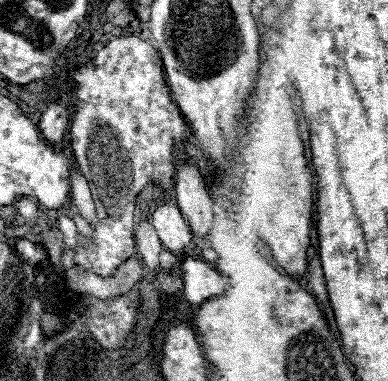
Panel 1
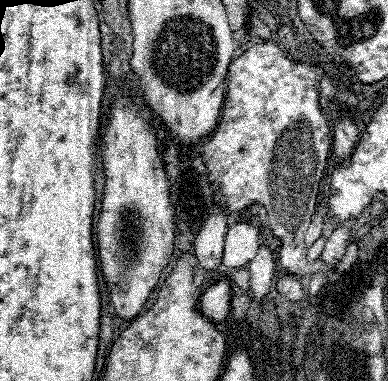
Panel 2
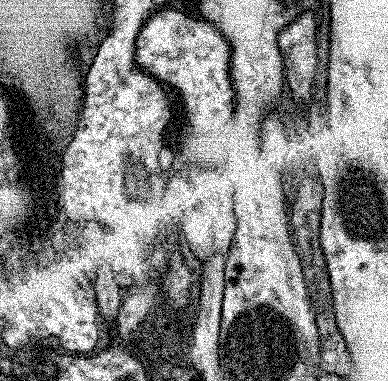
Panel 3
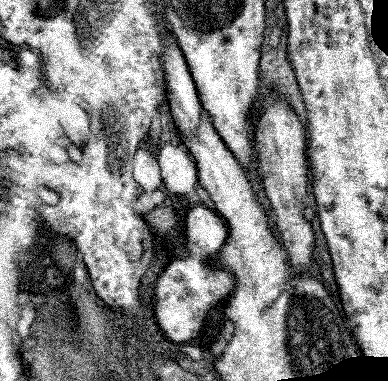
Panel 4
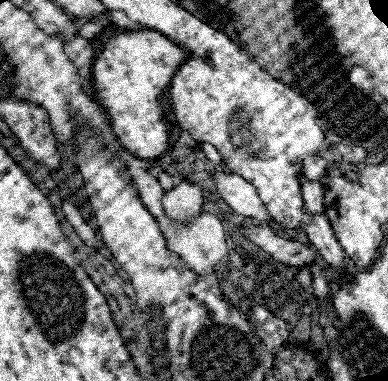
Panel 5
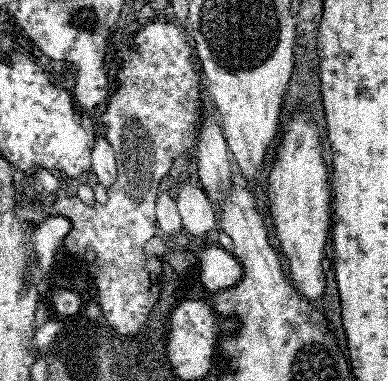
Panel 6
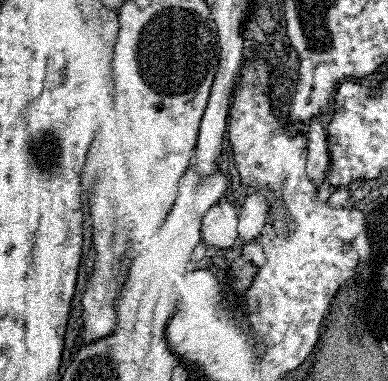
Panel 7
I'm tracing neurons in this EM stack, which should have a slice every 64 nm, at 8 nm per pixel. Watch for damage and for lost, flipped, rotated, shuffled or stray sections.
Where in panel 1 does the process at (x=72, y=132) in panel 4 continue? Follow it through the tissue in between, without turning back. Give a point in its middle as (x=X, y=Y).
(x=80, y=187)

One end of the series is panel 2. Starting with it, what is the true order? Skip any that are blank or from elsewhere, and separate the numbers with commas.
2, 1, 6, 4, 7, 3, 5

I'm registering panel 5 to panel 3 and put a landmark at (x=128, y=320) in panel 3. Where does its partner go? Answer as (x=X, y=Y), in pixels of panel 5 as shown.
(x=313, y=258)

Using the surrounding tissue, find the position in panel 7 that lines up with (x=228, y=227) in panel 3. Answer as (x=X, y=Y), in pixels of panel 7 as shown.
(x=186, y=175)

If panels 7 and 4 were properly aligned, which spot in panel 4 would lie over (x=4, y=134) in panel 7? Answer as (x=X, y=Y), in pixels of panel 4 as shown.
(x=378, y=68)

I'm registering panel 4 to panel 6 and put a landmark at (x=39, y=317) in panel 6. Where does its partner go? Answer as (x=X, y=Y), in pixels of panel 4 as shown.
(x=27, y=292)

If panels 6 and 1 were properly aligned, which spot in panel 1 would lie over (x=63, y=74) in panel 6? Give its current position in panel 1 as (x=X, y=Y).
(x=30, y=98)

